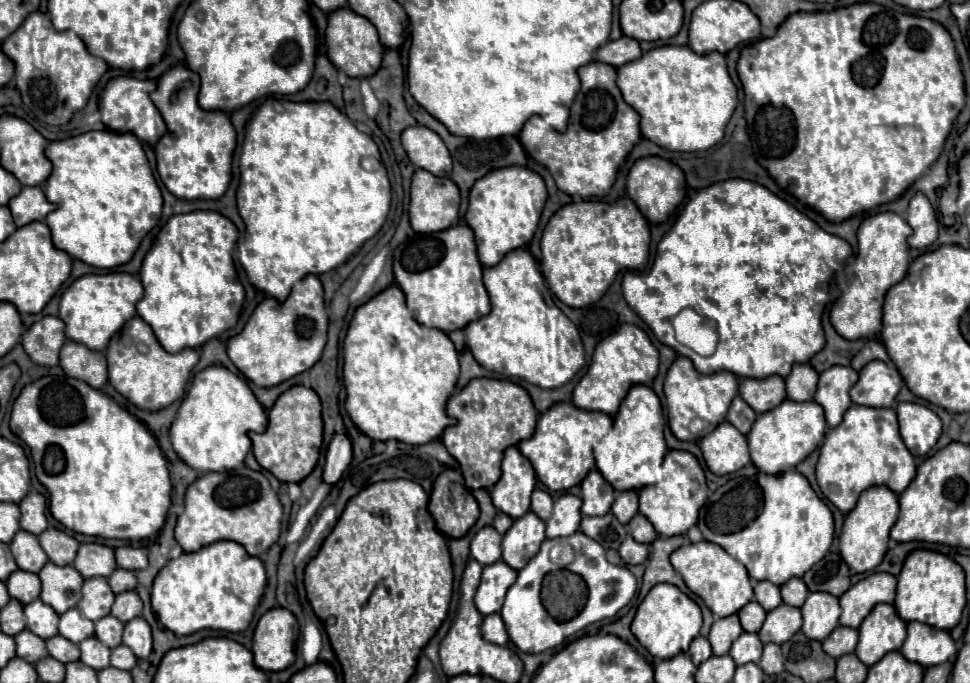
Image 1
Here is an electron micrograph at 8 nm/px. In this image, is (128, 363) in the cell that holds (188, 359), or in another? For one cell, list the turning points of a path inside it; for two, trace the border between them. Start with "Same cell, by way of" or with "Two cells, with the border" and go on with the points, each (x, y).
Same cell, by way of (161, 362)

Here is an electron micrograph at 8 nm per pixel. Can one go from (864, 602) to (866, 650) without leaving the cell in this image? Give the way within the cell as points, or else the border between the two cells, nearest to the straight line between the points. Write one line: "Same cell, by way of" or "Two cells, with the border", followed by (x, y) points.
Two cells, with the border (858, 629), (864, 618), (878, 604), (893, 604)

